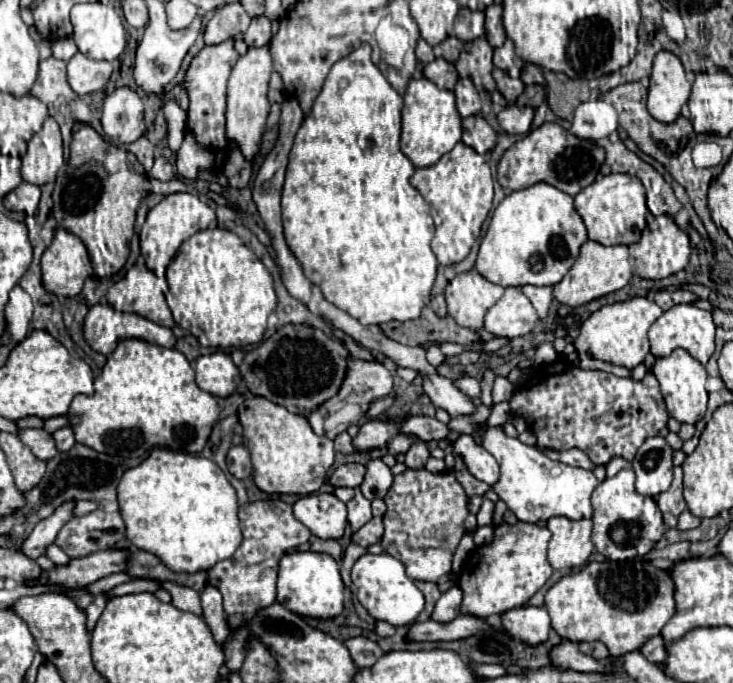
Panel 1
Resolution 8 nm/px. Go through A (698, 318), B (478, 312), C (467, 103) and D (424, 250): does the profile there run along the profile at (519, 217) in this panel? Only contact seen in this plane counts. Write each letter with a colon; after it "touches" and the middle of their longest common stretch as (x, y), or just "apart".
A: apart
B: touches (488, 279)
C: apart
D: apart

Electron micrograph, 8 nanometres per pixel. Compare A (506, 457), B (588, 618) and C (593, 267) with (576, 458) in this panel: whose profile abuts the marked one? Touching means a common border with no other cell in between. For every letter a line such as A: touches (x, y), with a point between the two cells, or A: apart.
A: touches (562, 461)
B: apart
C: apart

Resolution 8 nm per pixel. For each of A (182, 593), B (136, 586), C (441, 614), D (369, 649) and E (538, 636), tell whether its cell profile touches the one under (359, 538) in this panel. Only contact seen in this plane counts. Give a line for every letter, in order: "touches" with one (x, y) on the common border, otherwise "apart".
A: apart
B: apart
C: apart
D: apart
E: apart

